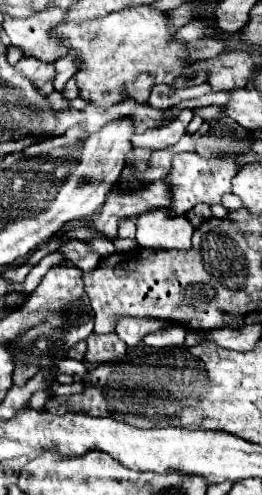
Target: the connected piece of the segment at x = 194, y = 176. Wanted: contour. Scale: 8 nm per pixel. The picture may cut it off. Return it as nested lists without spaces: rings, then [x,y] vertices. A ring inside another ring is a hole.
[[[177,154],[173,158],[173,168],[171,174],[165,178],[165,182],[171,182],[171,210],[177,214],[185,214],[191,210],[191,206],[205,202],[205,204],[221,204],[223,194],[231,192],[231,180],[239,172],[239,164],[233,160],[223,160],[223,158],[211,158],[205,160],[197,154]]]

